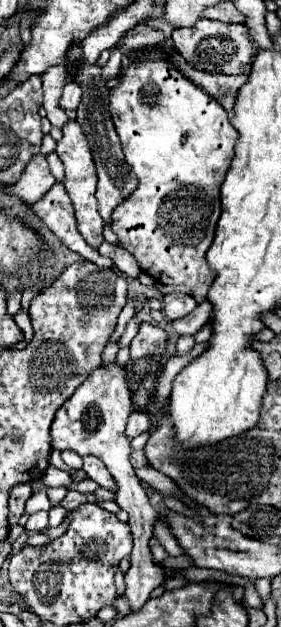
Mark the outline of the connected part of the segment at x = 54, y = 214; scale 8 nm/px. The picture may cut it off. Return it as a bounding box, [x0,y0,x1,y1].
[33,182,111,266]

